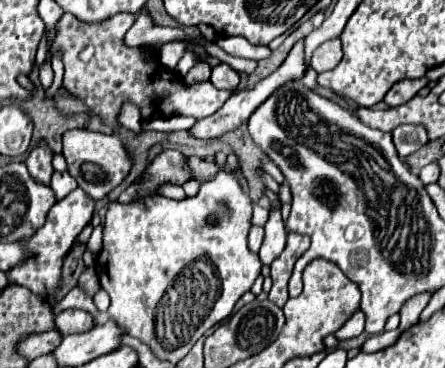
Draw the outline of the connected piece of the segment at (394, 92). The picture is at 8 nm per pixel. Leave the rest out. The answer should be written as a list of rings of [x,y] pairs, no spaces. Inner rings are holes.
[[[418,78],[418,80],[400,80],[392,86],[392,90],[386,94],[384,102],[390,106],[390,108],[396,108],[396,106],[402,106],[406,104],[408,100],[412,100],[420,88],[424,88],[428,84],[428,78]]]

